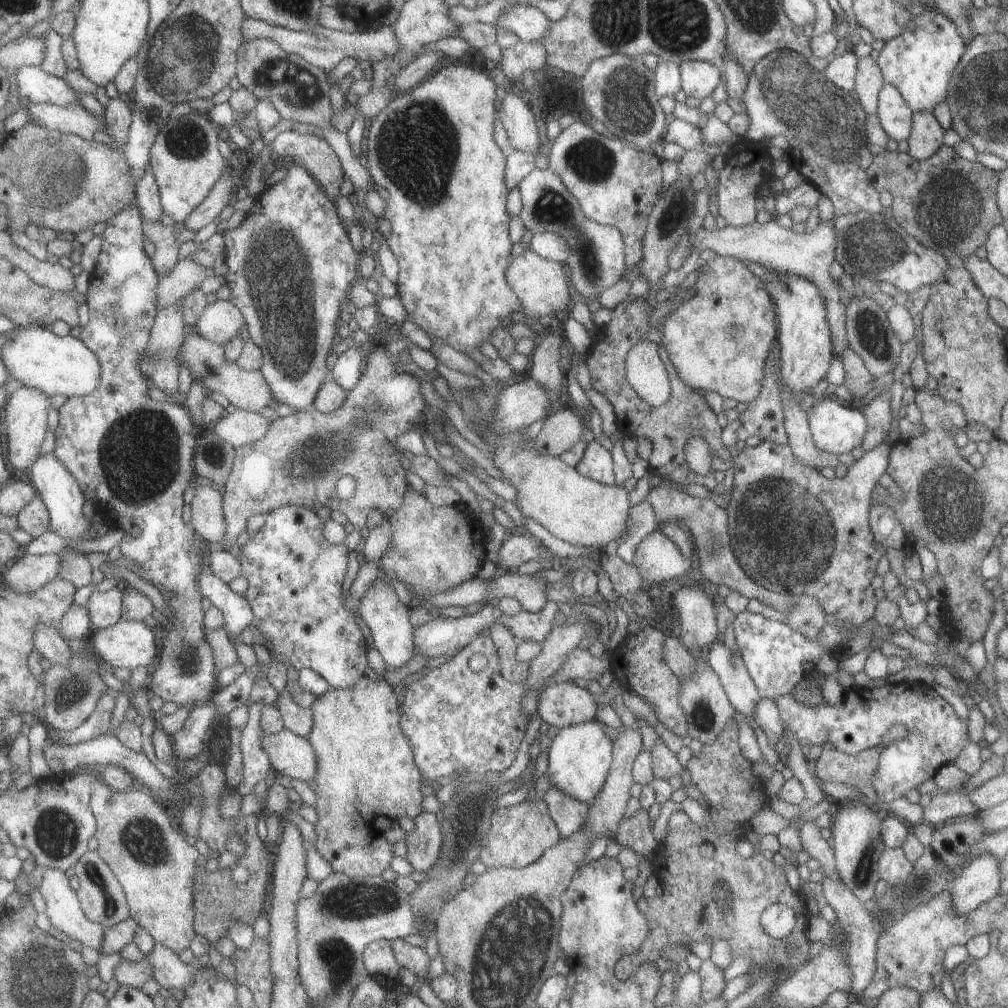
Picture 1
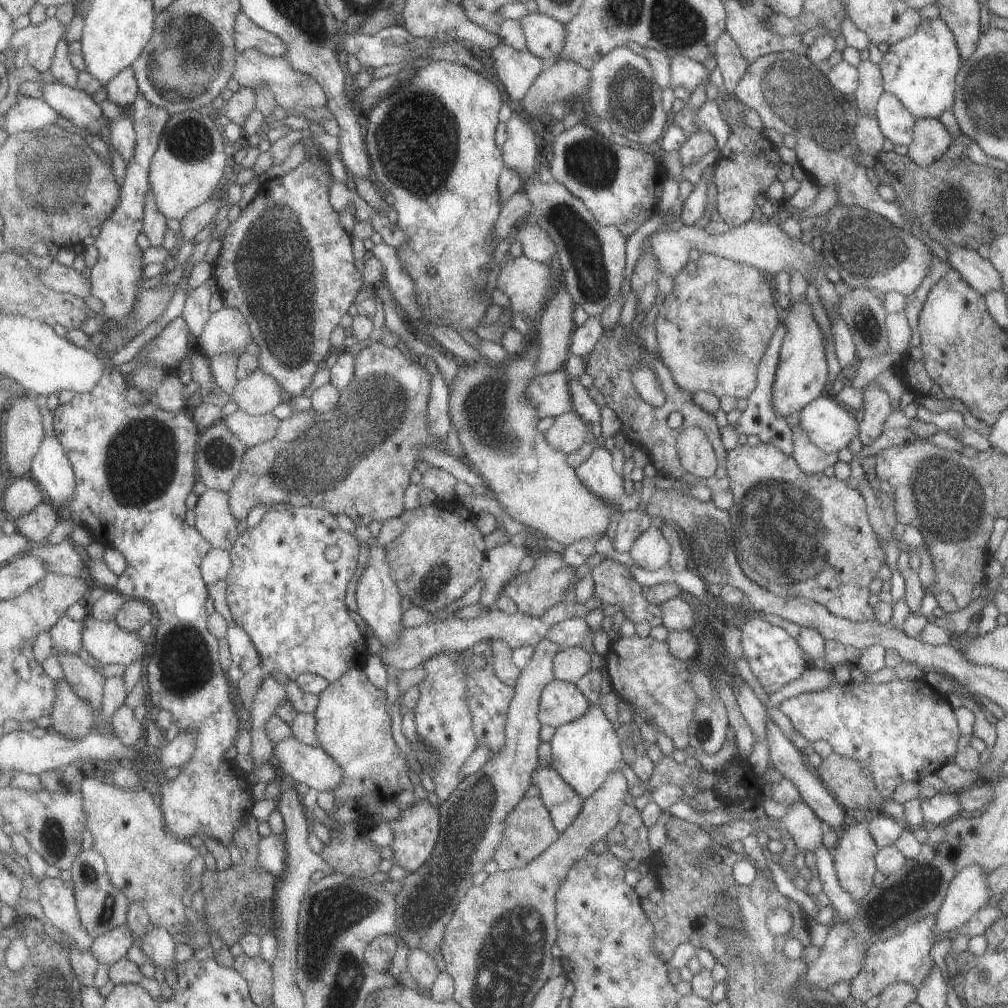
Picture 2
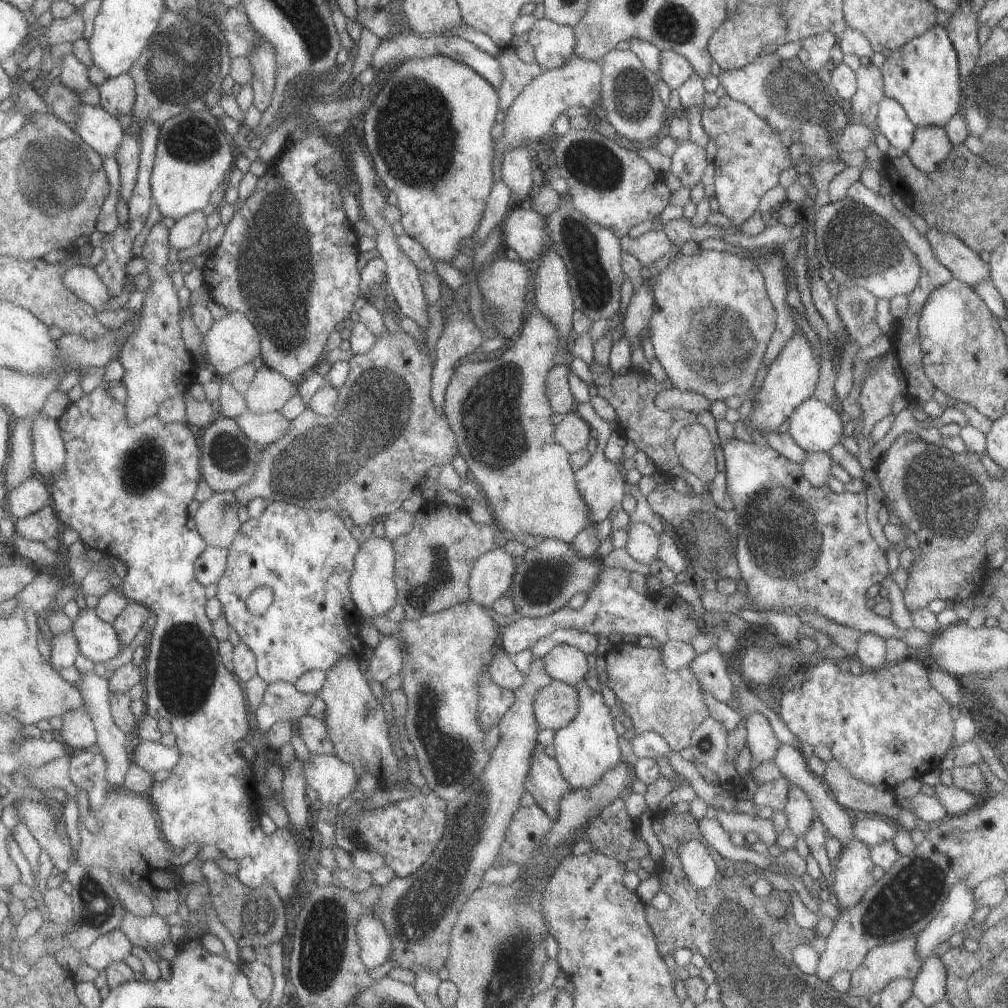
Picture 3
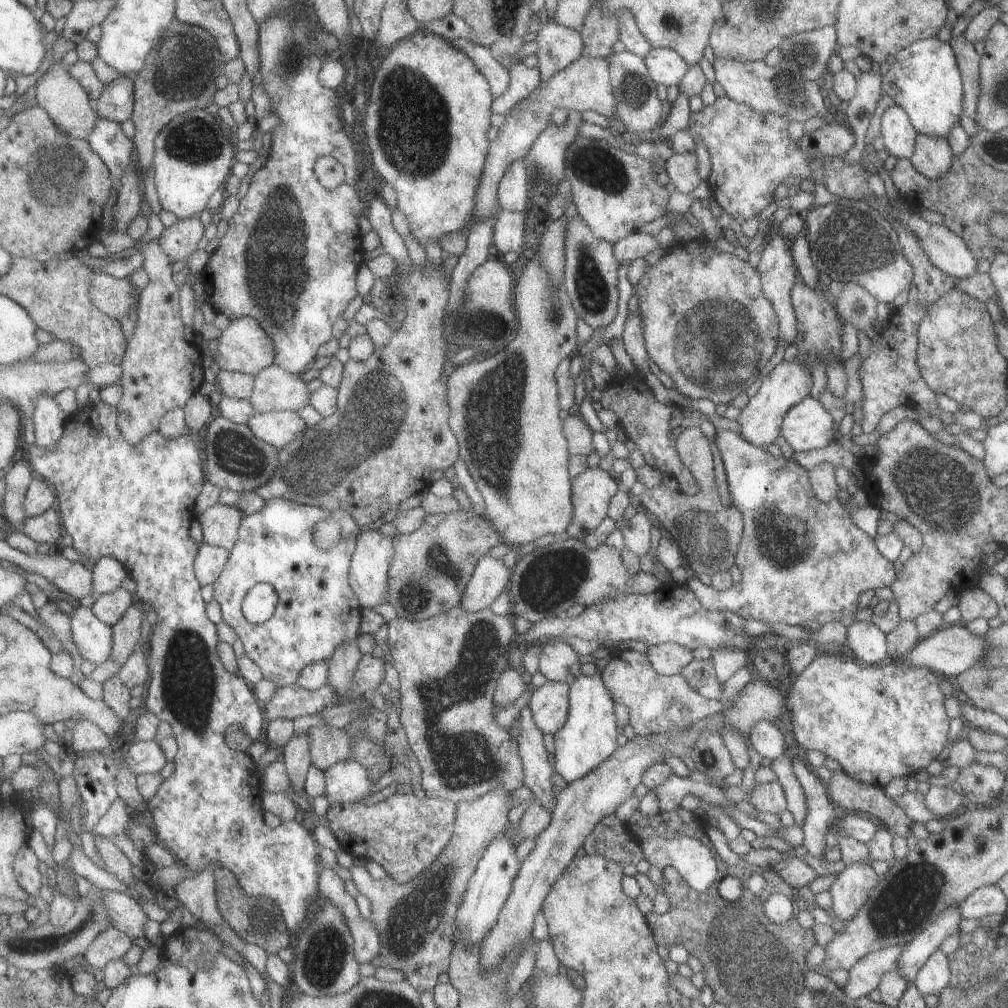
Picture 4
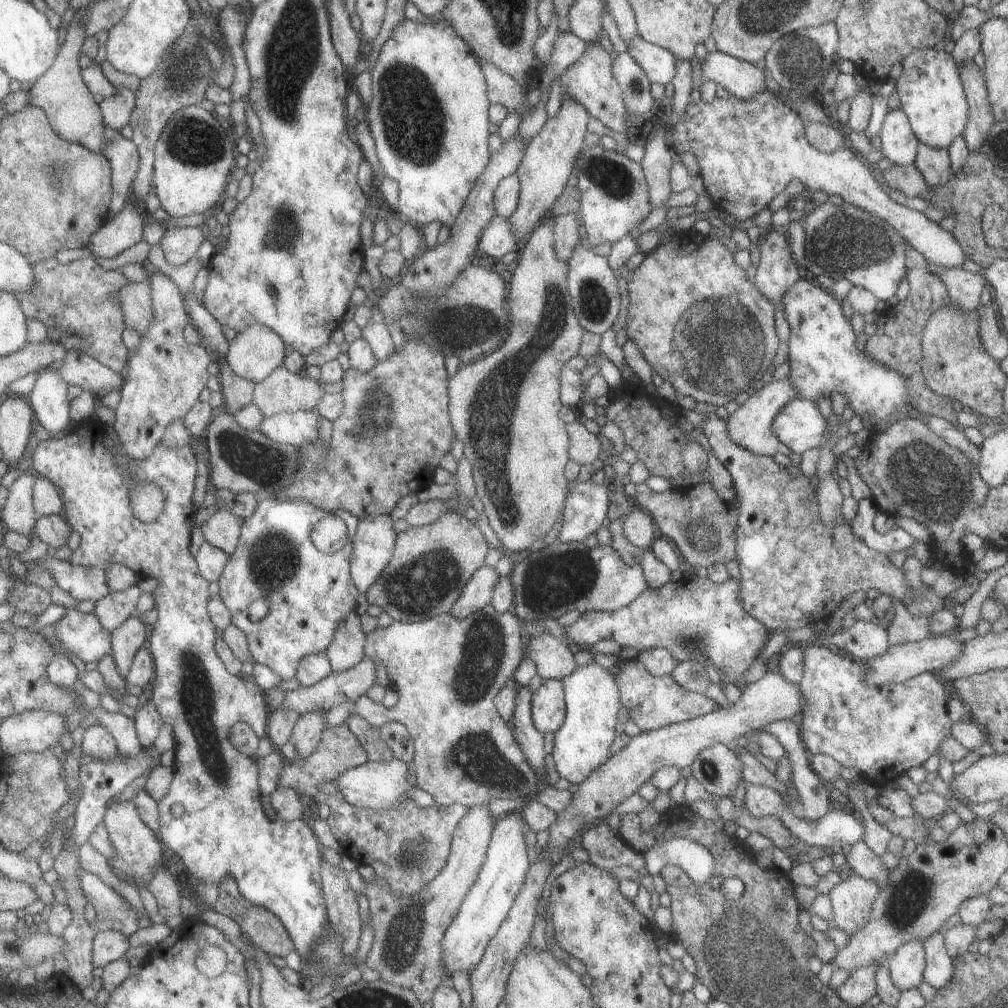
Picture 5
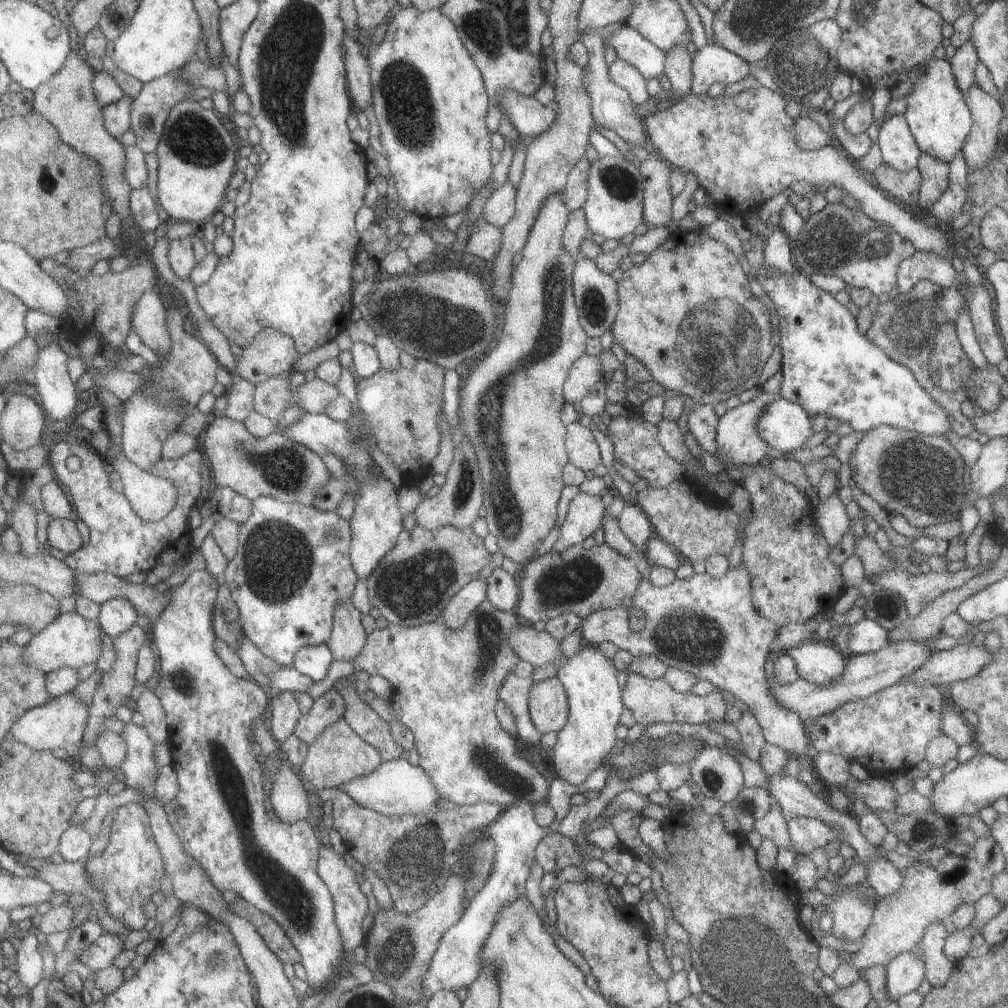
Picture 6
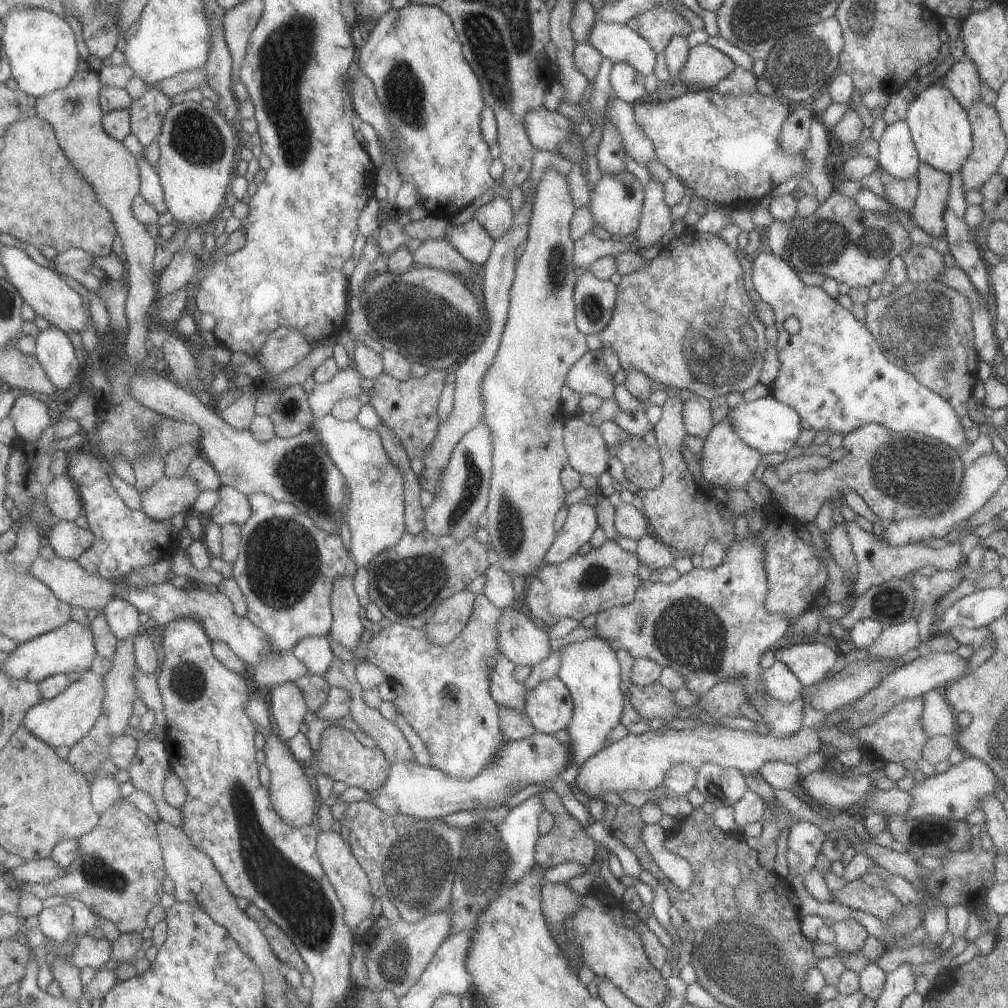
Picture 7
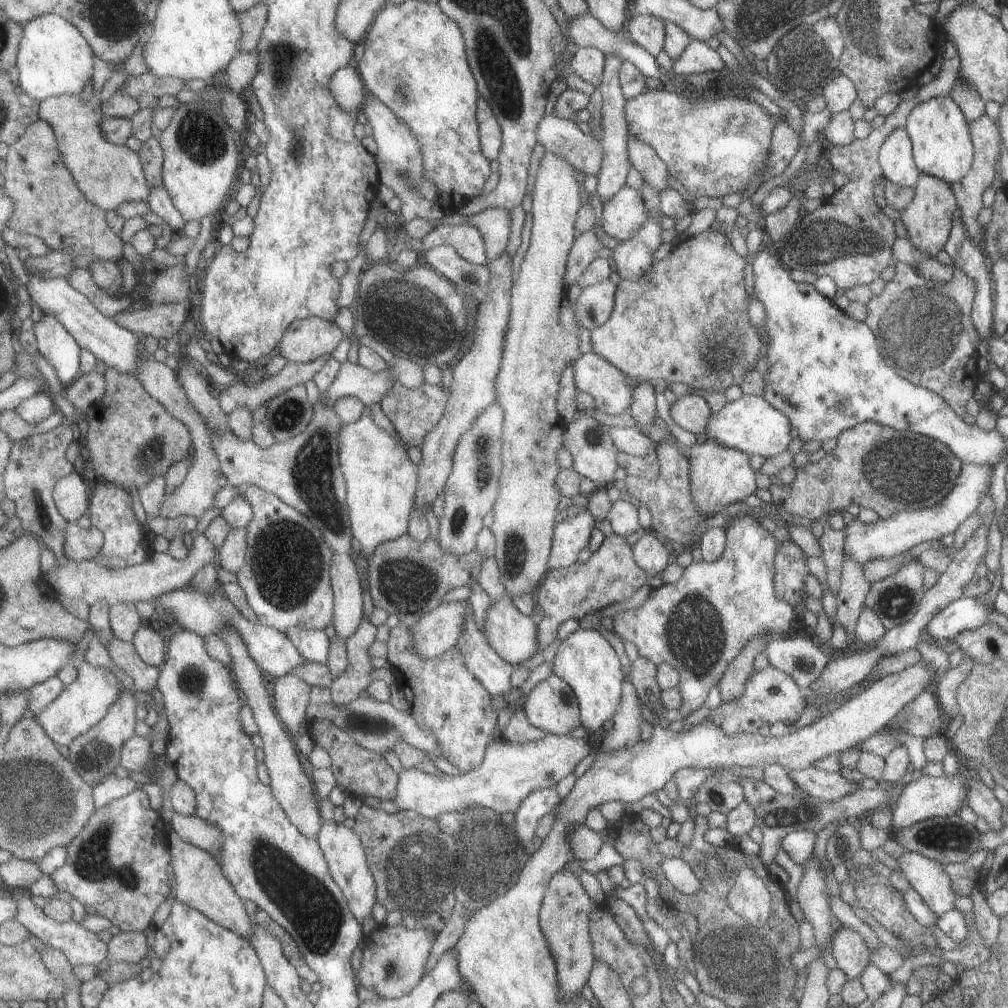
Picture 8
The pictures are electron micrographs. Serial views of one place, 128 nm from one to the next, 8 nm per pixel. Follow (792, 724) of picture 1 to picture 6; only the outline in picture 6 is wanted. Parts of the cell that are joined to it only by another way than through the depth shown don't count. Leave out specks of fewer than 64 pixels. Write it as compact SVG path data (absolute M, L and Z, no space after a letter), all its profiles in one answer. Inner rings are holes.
M820 640L801 643L785 651L794 662L799 679L823 684L836 679L845 666L847 656L833 650L830 642ZM907 680L897 681L865 698L846 702L830 713L815 717L815 724L807 732L808 744L818 753L831 753L845 757L849 762L858 762L870 776L888 778L894 772L915 772L917 762L924 759L927 743L940 734L941 701L941 692L935 687L916 685Z

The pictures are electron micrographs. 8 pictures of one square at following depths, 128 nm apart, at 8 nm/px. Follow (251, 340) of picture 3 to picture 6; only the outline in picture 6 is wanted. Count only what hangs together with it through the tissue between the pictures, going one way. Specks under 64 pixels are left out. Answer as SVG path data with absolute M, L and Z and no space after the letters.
M269 327L243 346L235 372L258 385L271 377L292 372L301 355L292 336Z

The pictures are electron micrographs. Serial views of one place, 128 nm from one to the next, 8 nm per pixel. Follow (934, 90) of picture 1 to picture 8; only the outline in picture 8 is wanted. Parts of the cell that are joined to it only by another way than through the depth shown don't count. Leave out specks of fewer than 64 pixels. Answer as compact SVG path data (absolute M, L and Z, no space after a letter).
M947 94L936 96L914 106L907 115L905 132L909 137L915 168L924 175L950 185L965 176L972 161L972 146L967 121Z

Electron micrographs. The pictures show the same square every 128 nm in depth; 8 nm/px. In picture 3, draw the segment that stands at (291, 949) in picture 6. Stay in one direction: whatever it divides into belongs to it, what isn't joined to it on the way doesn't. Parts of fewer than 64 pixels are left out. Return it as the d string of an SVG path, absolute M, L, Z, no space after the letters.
M206 861L202 866L210 888L213 906L216 908L220 919L228 926L231 934L238 940L239 946L256 947L281 942L287 934L287 916L285 916L285 904L277 889L270 884L260 887L248 887L241 882L236 875L228 875L219 869L217 863Z

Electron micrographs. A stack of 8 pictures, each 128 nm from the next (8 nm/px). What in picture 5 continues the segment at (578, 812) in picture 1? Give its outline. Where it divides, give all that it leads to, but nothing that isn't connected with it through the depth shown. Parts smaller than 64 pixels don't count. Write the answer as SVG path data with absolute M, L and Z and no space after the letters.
M517 686L509 727L513 730L514 739L519 744L527 762L535 770L537 778L543 784L545 752L543 735L535 730L530 719L530 696L528 686Z

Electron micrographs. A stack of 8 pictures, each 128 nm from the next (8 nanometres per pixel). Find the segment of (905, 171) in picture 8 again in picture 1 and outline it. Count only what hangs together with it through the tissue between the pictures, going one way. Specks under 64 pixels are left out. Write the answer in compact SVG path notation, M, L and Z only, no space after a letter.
M884 84L877 93L875 114L887 138L898 143L909 136L913 111L893 85Z

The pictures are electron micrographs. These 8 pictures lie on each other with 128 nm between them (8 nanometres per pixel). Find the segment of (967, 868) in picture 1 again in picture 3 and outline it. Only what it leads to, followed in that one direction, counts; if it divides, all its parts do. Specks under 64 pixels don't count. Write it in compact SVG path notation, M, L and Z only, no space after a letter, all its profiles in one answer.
M964 881L951 885L947 896L942 899L939 912L929 921L921 932L916 934L915 956L925 960L936 946L946 941L955 932L965 930L976 912L972 888Z

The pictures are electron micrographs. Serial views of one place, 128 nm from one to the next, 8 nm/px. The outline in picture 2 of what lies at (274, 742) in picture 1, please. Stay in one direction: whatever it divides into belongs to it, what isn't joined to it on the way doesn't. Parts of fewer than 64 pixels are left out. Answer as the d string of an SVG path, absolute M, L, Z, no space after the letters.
M291 736L274 746L274 754L280 761L278 770L291 783L303 782L308 788L327 792L342 784L342 766L321 746L306 745Z

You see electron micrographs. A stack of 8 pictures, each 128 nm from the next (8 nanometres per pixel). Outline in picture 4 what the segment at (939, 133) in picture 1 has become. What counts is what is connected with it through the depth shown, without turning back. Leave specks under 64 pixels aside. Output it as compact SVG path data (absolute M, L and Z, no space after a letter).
M917 134L914 151L908 158L911 166L925 179L938 179L949 170L952 152L943 137Z

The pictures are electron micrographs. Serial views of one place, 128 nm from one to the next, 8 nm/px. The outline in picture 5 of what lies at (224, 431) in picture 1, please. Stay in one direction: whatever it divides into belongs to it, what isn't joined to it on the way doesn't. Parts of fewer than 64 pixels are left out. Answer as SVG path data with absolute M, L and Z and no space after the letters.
M313 411L282 412L266 417L259 430L271 440L294 447L305 447L319 440L319 413Z

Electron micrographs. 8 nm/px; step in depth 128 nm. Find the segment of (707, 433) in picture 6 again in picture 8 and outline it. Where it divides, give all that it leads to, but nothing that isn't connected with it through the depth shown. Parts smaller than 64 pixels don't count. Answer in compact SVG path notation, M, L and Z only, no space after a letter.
M682 394L670 404L669 416L679 428L694 435L703 433L710 408L701 395Z

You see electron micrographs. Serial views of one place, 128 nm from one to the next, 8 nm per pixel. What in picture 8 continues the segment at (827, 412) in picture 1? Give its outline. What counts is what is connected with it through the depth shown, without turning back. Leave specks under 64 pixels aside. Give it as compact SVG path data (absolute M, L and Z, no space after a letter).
M741 395L733 401L726 401L721 410L711 413L703 429L705 438L711 439L721 447L735 449L748 455L769 458L786 450L789 441L787 417L770 404L761 395Z

